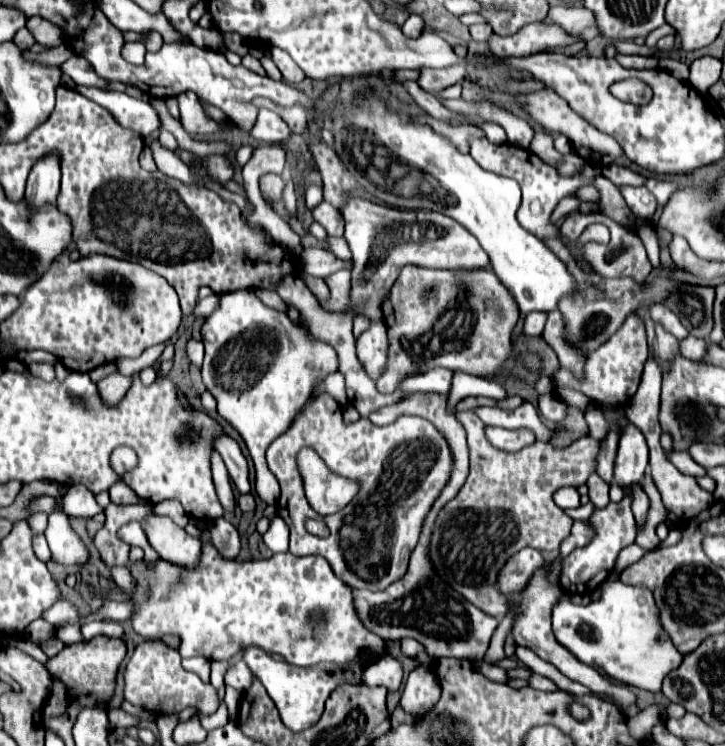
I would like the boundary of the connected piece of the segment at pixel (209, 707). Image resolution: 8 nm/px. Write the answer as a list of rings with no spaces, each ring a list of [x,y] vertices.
[[[149,639],[143,641],[135,647],[127,667],[125,667],[125,687],[123,687],[123,697],[135,705],[143,707],[155,715],[161,713],[179,713],[186,707],[197,707],[203,713],[215,713],[221,705],[219,691],[211,683],[203,683],[199,675],[185,671],[179,659],[179,653],[165,645],[159,639]]]

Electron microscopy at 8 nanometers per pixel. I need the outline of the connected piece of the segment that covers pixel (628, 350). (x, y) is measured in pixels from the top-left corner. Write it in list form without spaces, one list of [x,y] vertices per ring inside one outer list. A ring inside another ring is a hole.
[[[631,315],[625,319],[625,323],[617,329],[615,335],[611,335],[597,351],[589,355],[589,361],[585,365],[585,371],[587,371],[585,383],[579,383],[567,369],[565,373],[555,375],[555,381],[557,381],[557,387],[569,385],[577,391],[583,391],[595,403],[623,405],[635,395],[647,357],[649,357],[649,349],[645,349],[645,333],[641,333],[641,325],[637,325],[637,317]]]

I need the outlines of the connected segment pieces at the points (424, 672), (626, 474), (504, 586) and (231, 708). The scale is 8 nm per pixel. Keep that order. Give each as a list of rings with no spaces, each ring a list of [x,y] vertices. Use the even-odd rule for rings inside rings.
[[[425,665],[409,673],[399,705],[411,717],[423,719],[425,713],[429,713],[437,705],[439,697],[441,697],[441,687],[437,683],[437,677],[431,671],[431,667]]]
[[[627,423],[619,439],[613,481],[623,489],[633,483],[639,483],[647,463],[649,463],[647,441],[633,423]]]
[[[521,549],[505,563],[505,569],[501,571],[501,581],[499,581],[501,593],[505,593],[509,597],[519,595],[527,587],[527,583],[535,575],[535,571],[541,569],[543,565],[547,565],[547,561],[541,555],[541,551]]]
[[[227,687],[227,691],[225,691],[225,697],[223,697],[223,703],[227,705],[227,711],[229,711],[229,721],[231,721],[231,723],[237,723],[239,701],[241,701],[241,695],[239,695],[237,691],[233,691],[231,687]]]

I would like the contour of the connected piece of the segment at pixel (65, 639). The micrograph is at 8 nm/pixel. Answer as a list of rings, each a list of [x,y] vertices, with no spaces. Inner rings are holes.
[[[69,625],[59,629],[56,632],[56,637],[65,645],[69,645],[69,643],[83,643],[83,641],[87,641],[87,639],[83,637],[80,631],[80,626],[78,625]]]

